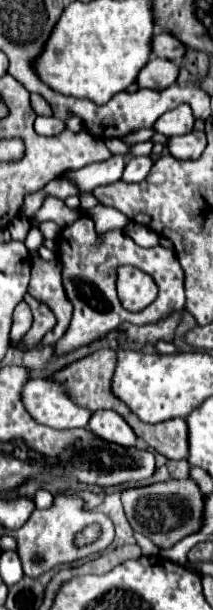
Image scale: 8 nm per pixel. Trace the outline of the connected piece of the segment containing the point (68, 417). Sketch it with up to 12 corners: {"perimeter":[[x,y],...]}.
{"perimeter":[[29,380],[25,410],[51,428],[85,428],[91,412],[71,402],[65,388]]}

